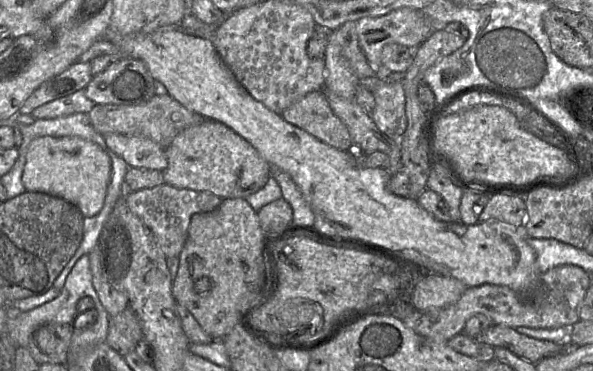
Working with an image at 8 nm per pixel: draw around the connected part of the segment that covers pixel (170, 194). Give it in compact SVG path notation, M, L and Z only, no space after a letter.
M167 183L128 192L125 197L129 210L151 230L165 256L178 258L187 239L191 217L196 213L213 211L222 200L212 192L177 188Z

